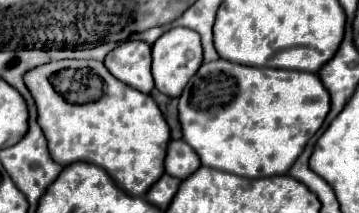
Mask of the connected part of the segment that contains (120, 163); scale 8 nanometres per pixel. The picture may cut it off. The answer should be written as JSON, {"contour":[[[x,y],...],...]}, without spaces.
{"contour":[[[86,59],[52,61],[28,71],[24,81],[36,101],[38,123],[56,163],[86,161],[98,165],[118,187],[136,197],[142,197],[164,175],[170,129],[162,111],[150,95],[118,81],[104,63]]]}

